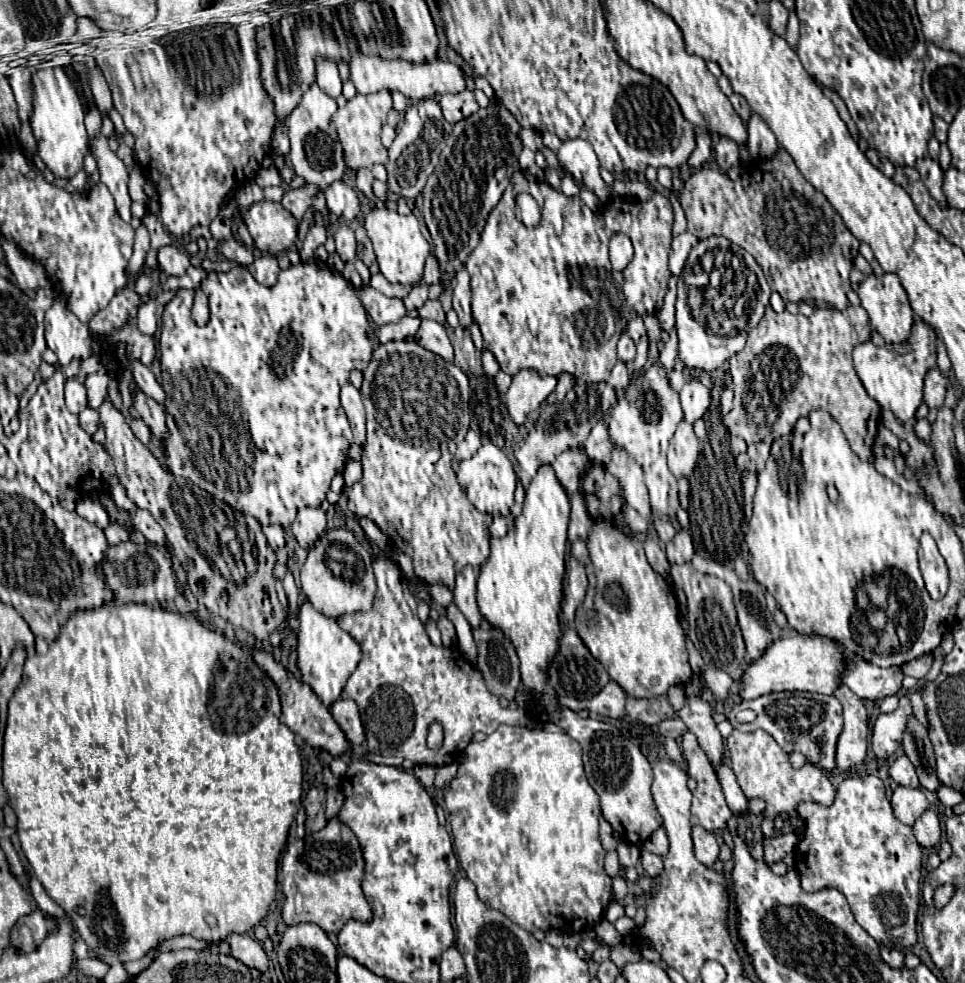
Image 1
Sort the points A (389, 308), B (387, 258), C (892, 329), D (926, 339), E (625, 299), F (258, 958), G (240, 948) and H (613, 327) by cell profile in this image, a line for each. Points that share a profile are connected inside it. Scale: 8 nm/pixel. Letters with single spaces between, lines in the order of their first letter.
A
B
C
D
E H
F G

